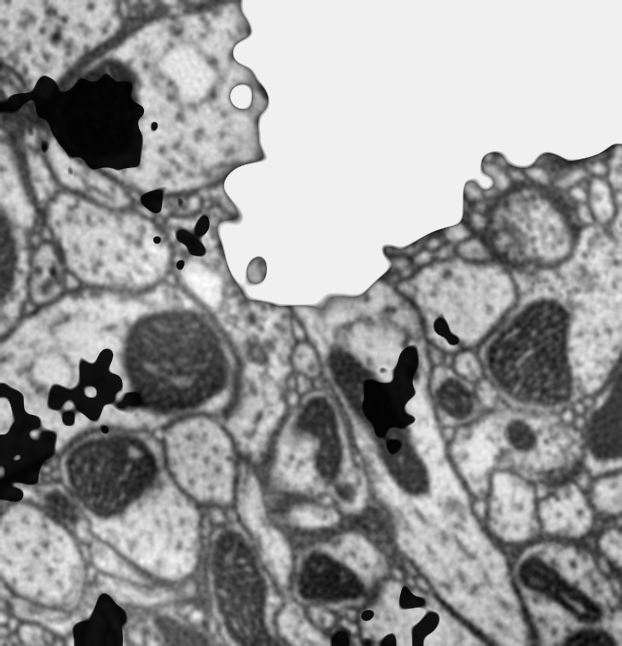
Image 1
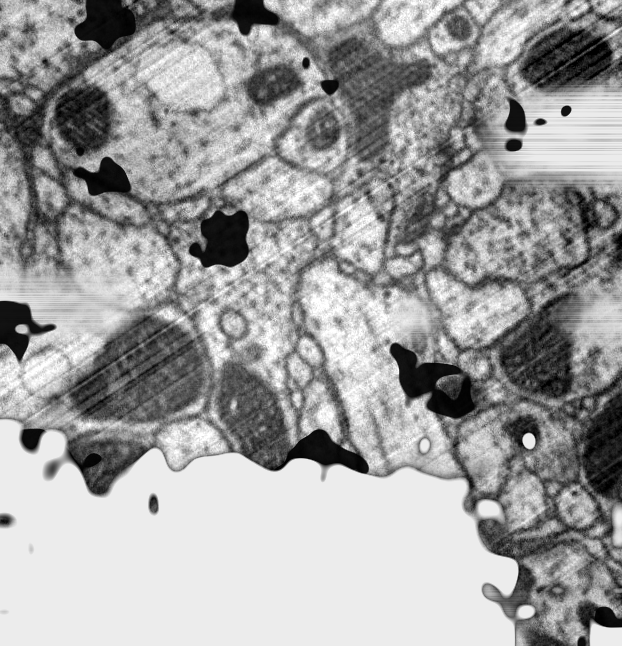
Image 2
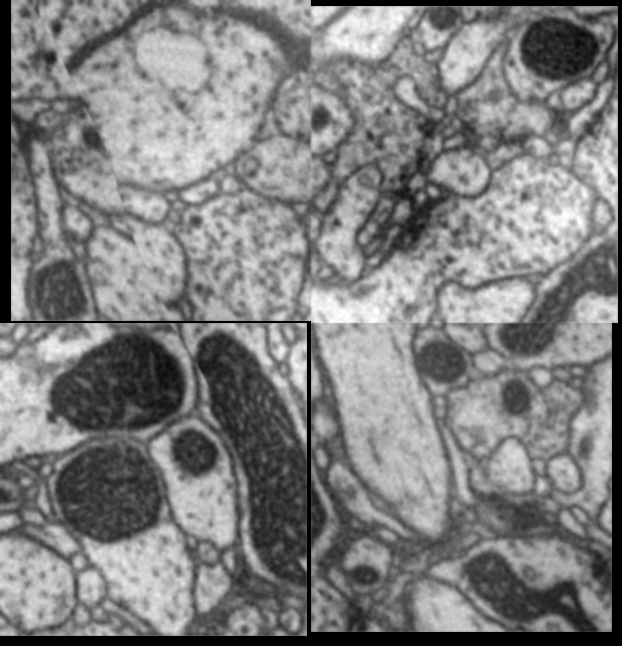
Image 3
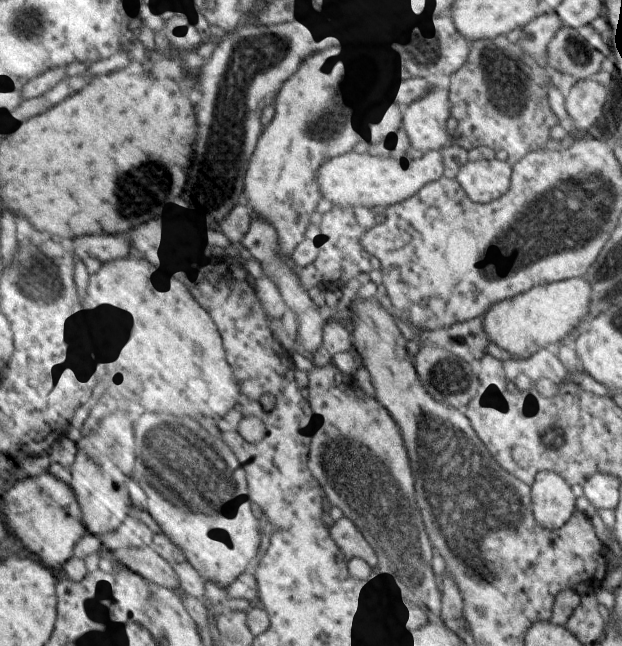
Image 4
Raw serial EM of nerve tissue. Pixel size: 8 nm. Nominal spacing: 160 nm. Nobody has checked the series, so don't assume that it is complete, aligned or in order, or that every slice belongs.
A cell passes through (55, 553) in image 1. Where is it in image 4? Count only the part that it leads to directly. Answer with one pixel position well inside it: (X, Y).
(17, 608)

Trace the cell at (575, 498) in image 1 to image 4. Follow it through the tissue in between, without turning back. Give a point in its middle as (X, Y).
(603, 491)

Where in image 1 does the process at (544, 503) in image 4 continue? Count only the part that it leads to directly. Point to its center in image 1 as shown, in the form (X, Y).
(511, 504)

